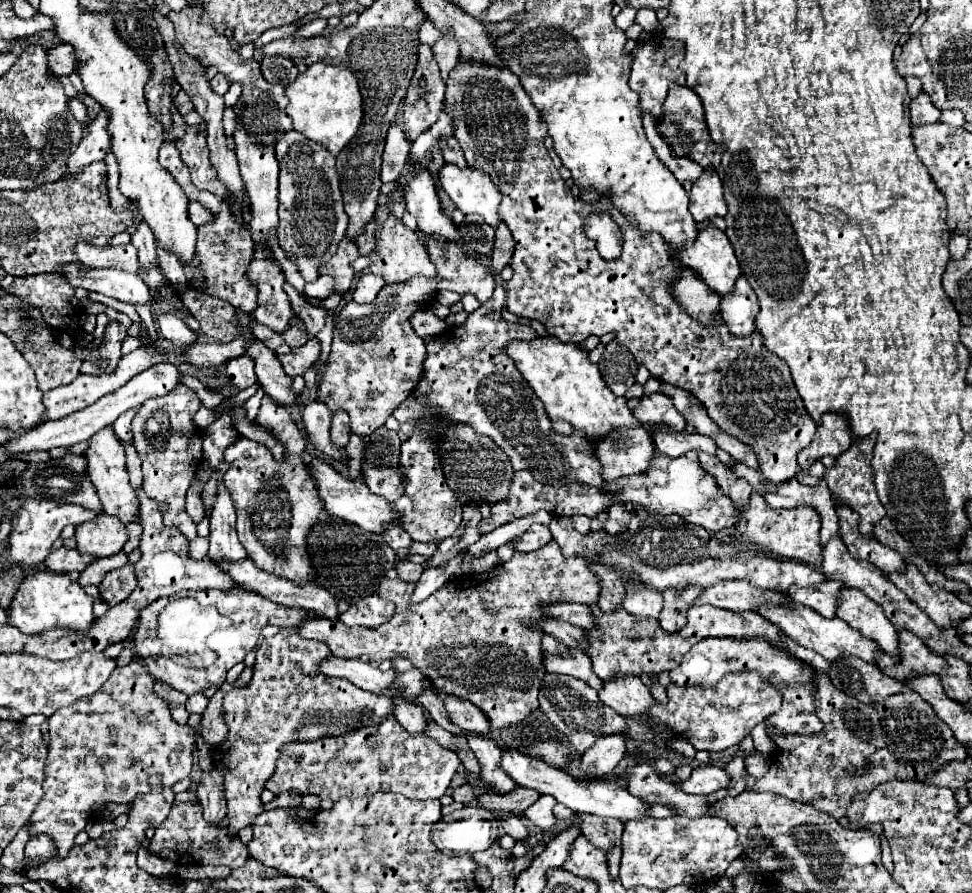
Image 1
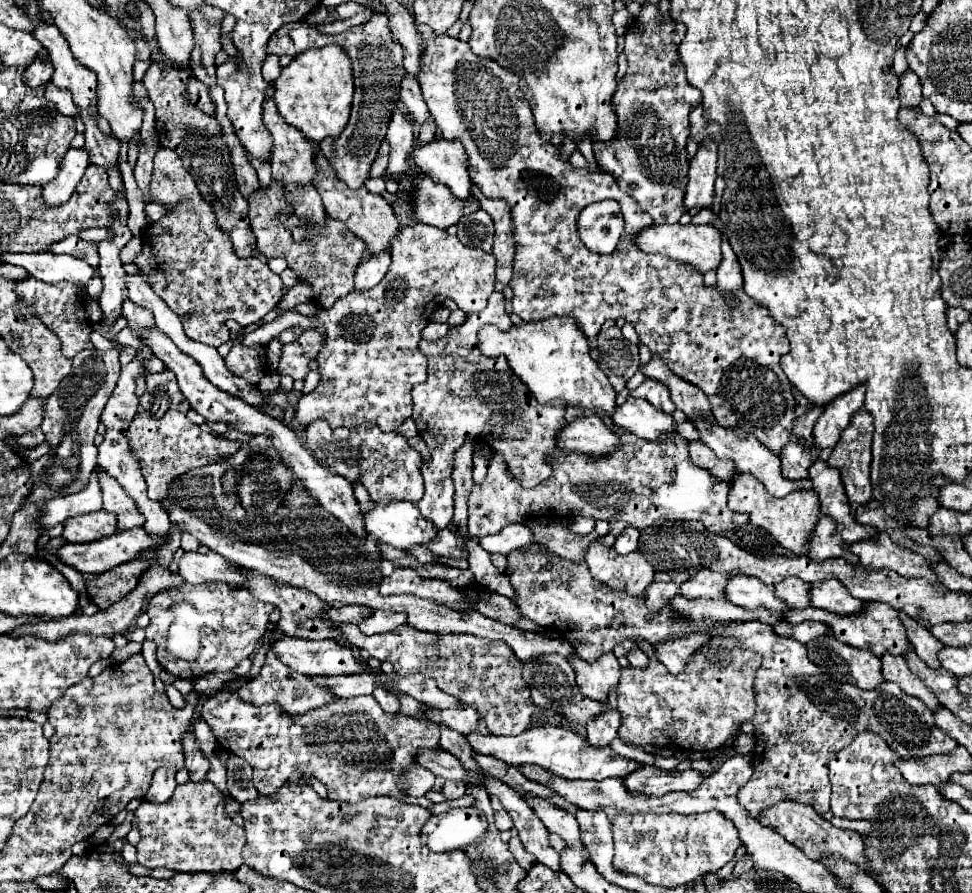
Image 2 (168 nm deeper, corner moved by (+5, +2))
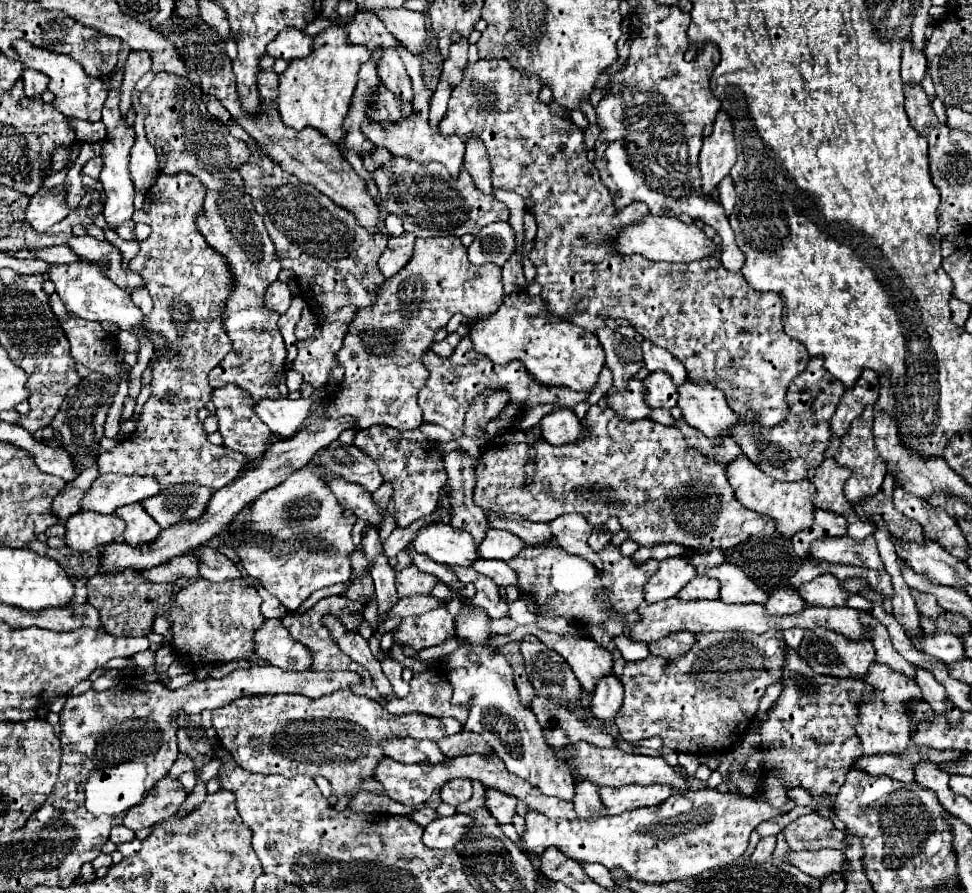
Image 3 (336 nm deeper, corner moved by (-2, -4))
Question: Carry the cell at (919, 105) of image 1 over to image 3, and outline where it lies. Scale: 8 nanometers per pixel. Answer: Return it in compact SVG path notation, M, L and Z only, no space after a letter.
M904 39L902 49L902 81L904 83L920 83L926 73L926 57L922 51L912 47L912 39Z

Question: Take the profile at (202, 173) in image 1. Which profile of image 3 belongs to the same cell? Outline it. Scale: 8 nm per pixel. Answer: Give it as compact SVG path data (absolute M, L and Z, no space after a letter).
M156 73L154 81L140 93L140 105L150 111L146 117L146 137L150 145L156 149L158 155L158 165L160 171L166 175L176 175L176 173L190 173L202 181L206 187L206 197L202 203L202 213L196 217L196 227L204 235L206 243L220 253L226 259L228 269L232 271L232 291L226 297L226 307L222 311L222 325L224 331L230 337L232 351L210 371L208 379L210 385L216 389L224 383L236 383L250 391L250 395L256 401L262 399L282 399L288 397L288 387L286 387L286 345L282 341L280 329L278 329L278 313L270 311L264 307L264 293L278 279L280 273L280 263L274 255L274 245L266 233L266 227L256 215L252 207L252 199L248 199L248 193L244 191L244 183L240 179L240 173L236 173L236 167L244 155L248 155L248 145L240 139L234 139L224 123L220 123L214 115L208 113L206 103L202 101L202 89L198 83L178 77L172 73Z

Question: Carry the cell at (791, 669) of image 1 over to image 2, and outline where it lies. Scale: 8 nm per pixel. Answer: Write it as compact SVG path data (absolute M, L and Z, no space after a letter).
M693 633L693 637L677 637L677 641L665 641L665 645L657 645L659 661L669 669L669 673L679 675L687 661L711 641L707 633Z

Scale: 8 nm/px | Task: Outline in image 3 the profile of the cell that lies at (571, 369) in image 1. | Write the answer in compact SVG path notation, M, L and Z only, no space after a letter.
M526 289L516 291L514 295L504 295L496 313L482 319L466 319L464 323L468 323L468 333L478 353L490 357L498 365L522 361L528 373L546 385L590 391L604 367L604 351L596 335L592 331L584 331L582 327L572 327L568 319L558 319L548 311L542 295L530 297Z

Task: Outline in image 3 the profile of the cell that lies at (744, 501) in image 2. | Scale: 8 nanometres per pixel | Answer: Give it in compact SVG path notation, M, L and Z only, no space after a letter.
M740 455L738 459L734 459L732 463L726 465L726 477L734 489L736 499L762 515L768 515L770 519L774 519L778 523L778 531L786 537L792 537L794 533L798 533L804 527L812 525L812 515L814 515L814 495L816 489L808 479L800 479L800 481L776 481L772 477L768 477L764 471L760 471L748 457Z

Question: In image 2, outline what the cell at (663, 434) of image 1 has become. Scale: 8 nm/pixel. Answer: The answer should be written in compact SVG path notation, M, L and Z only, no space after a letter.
M627 397L627 401L617 407L617 413L613 413L611 419L617 427L623 427L647 441L665 441L677 433L675 419L671 415L653 409L653 405L635 397Z

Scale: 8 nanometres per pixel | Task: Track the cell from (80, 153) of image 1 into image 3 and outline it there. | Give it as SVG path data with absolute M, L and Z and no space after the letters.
M64 185L60 189L54 189L54 191L38 189L30 197L24 221L34 231L44 233L46 229L50 229L54 223L60 223L70 213L64 199L66 199L66 187Z

